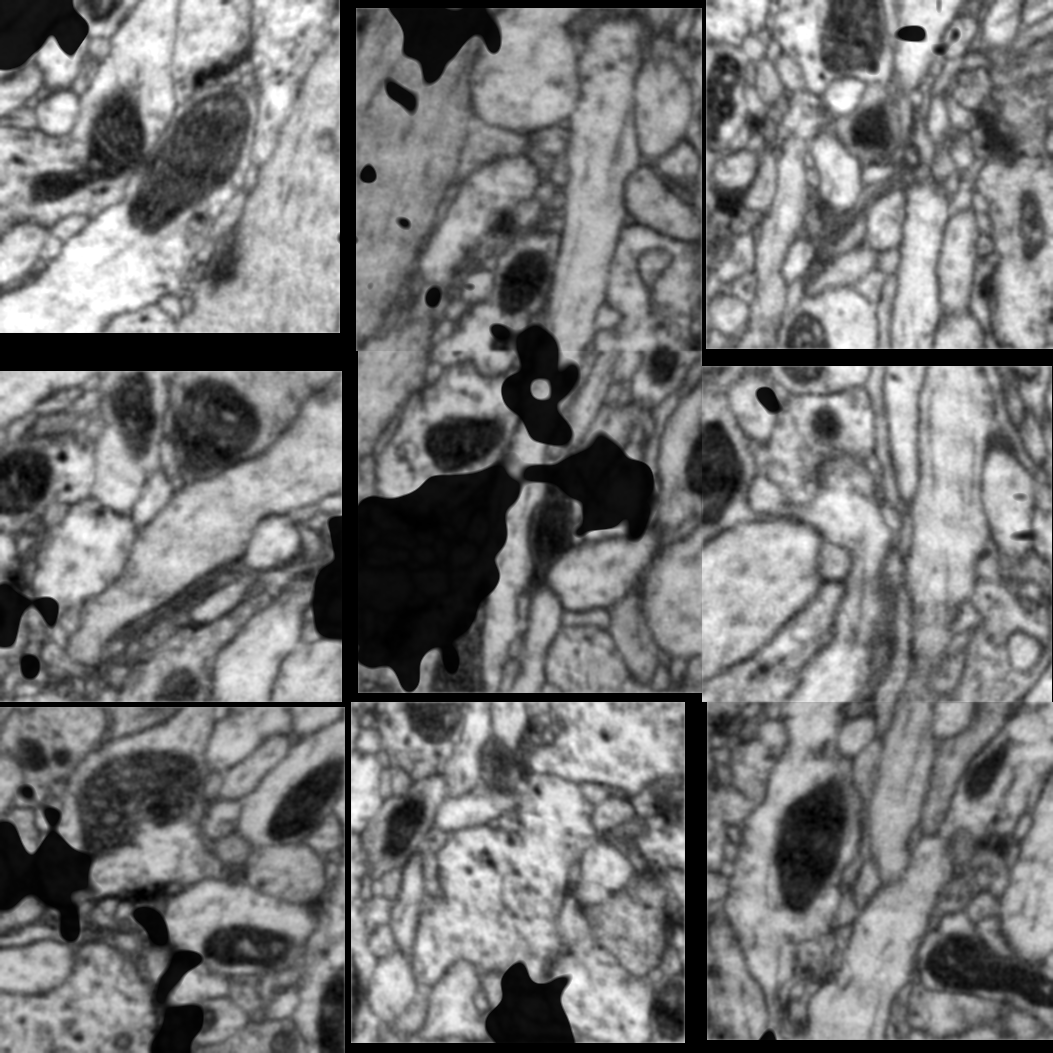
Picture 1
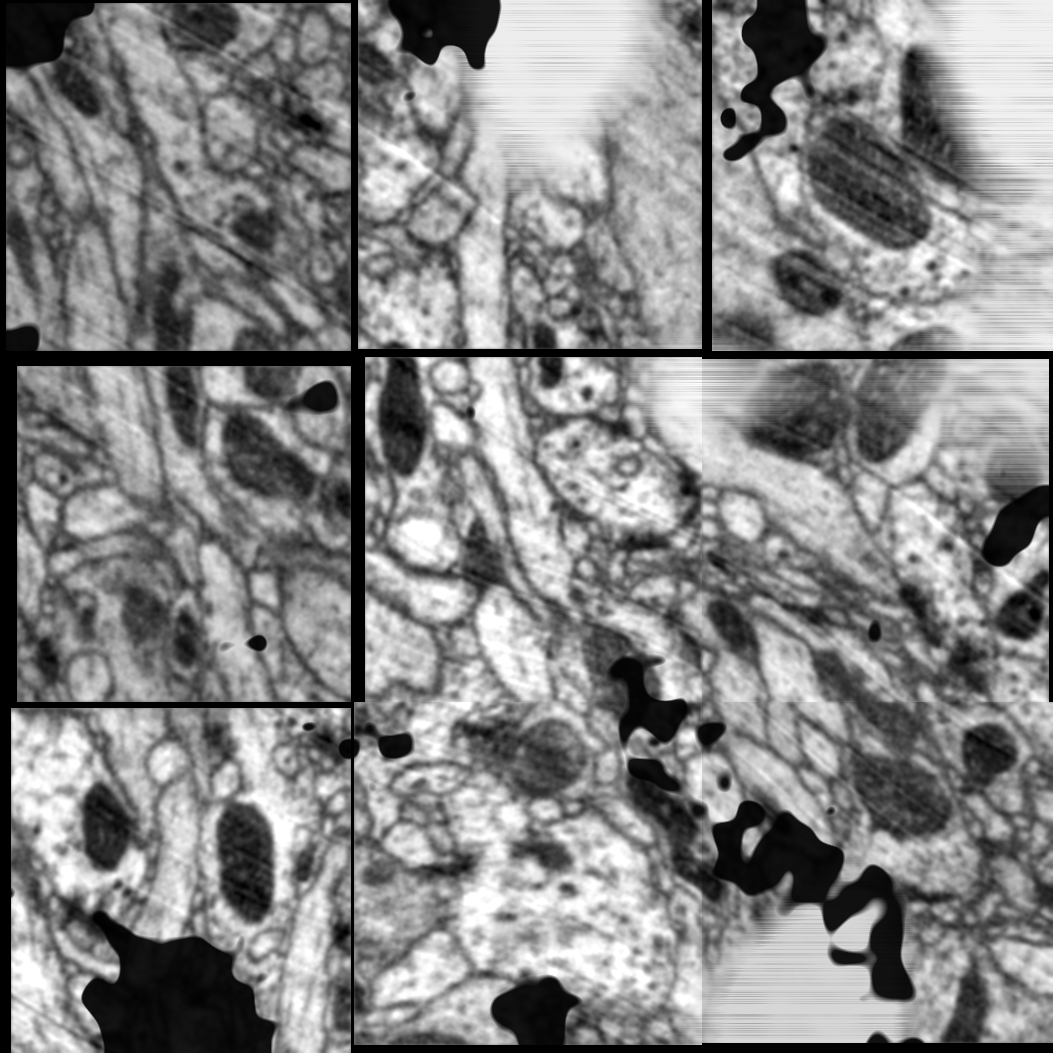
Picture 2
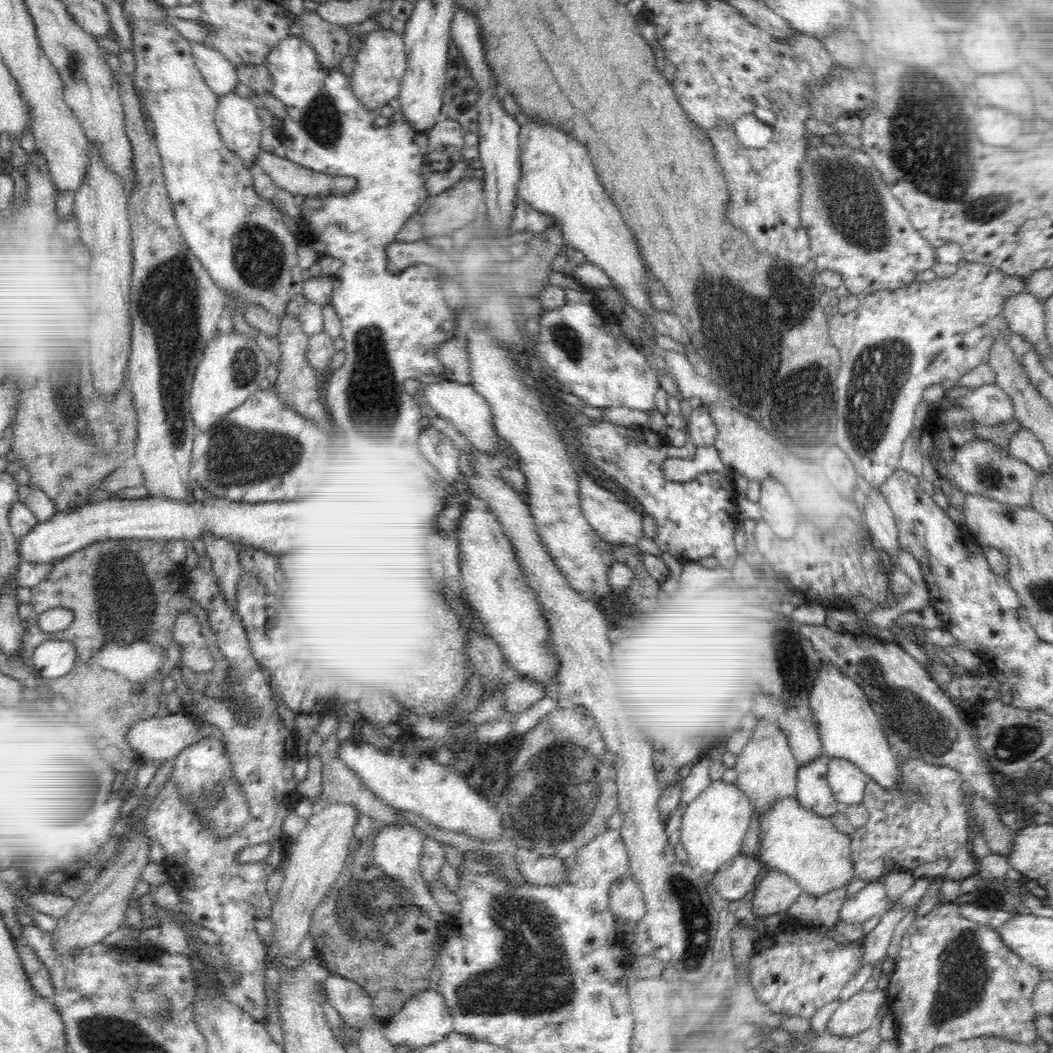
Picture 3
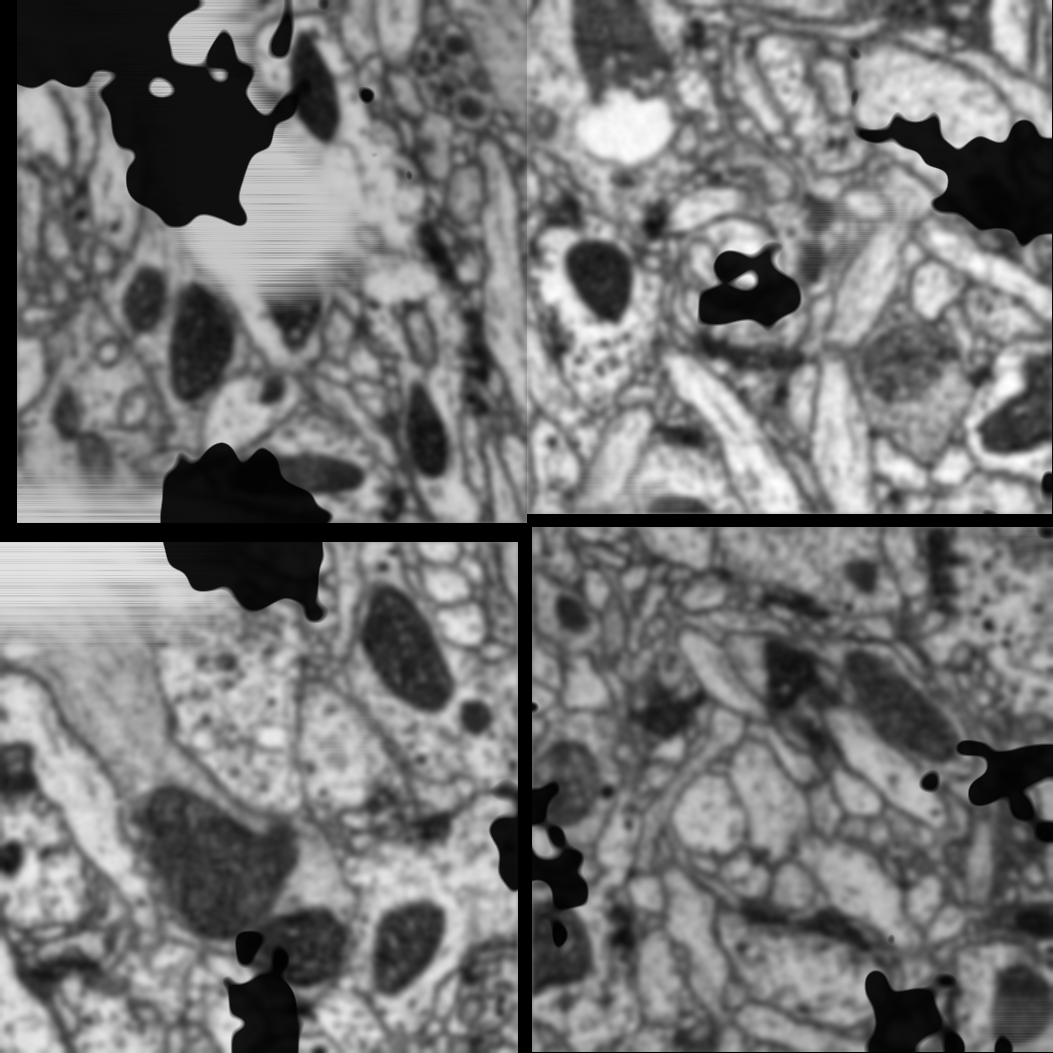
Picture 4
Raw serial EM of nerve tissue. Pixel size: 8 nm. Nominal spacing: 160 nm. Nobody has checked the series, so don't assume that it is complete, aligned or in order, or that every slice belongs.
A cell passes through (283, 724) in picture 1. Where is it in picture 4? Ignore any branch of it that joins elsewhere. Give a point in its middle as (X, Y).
(858, 798)

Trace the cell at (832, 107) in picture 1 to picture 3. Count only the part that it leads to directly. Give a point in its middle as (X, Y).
(220, 75)

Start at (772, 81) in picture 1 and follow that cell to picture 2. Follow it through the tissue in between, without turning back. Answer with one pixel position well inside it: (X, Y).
(315, 32)

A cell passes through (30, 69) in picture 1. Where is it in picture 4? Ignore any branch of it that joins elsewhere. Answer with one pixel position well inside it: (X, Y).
(447, 585)

